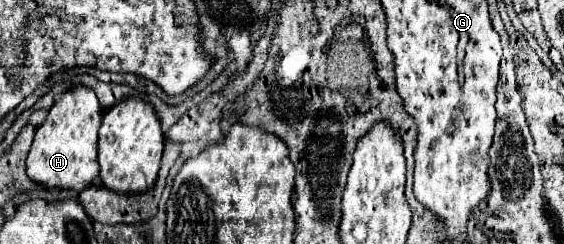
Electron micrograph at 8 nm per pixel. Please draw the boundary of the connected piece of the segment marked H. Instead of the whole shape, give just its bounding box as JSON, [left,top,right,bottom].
[26,87,102,191]

